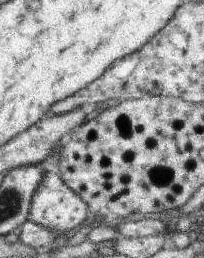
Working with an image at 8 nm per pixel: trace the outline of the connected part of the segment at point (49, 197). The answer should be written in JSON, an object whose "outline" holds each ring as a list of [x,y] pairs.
{"outline":[[[50,166],[50,170],[45,170],[41,174],[43,179],[33,192],[27,220],[59,235],[68,232],[74,225],[82,223],[85,218],[88,218],[88,212],[86,203],[62,182],[52,168],[54,166]]]}

